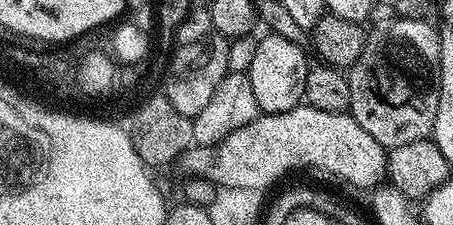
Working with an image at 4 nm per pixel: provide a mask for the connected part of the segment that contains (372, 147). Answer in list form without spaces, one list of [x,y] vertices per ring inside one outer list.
[[[298,106],[286,112],[267,112],[258,114],[247,126],[239,126],[231,134],[224,136],[217,144],[197,144],[182,154],[179,166],[186,173],[186,177],[198,176],[209,180],[218,188],[238,187],[240,189],[254,189],[261,192],[269,190],[276,180],[281,180],[285,172],[293,172],[296,168],[322,168],[357,188],[372,190],[382,183],[387,176],[387,150],[355,118],[348,112],[328,112],[315,110],[308,106]]]

